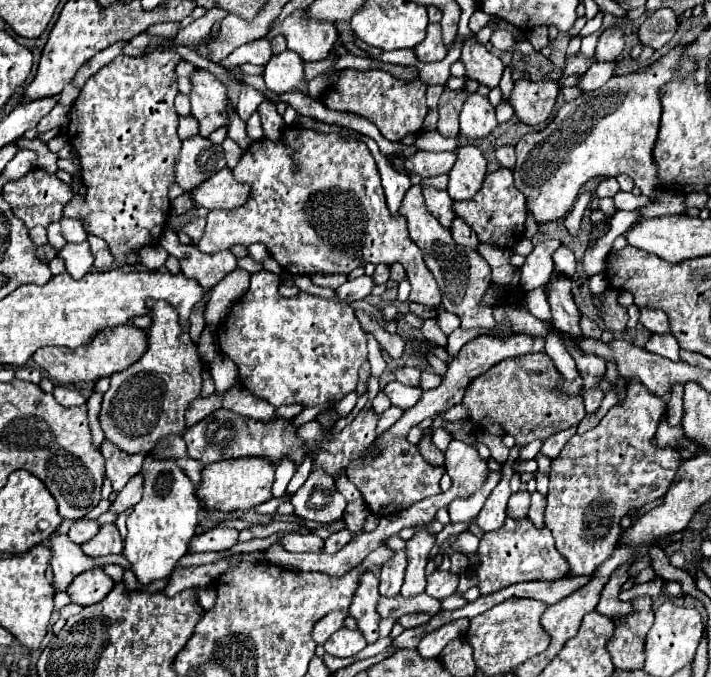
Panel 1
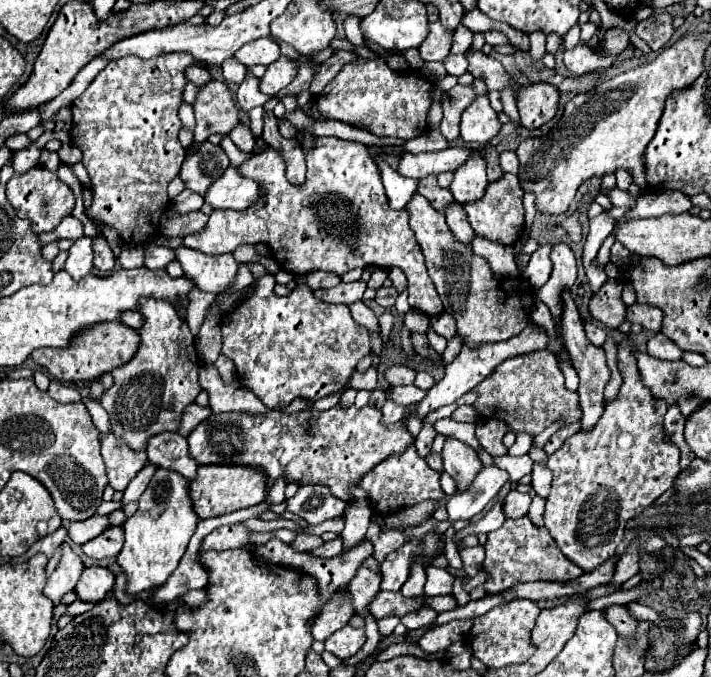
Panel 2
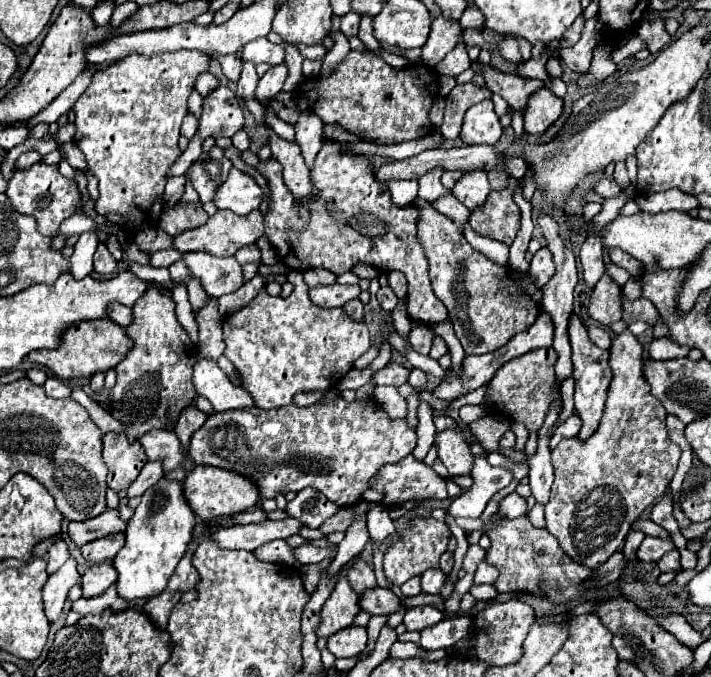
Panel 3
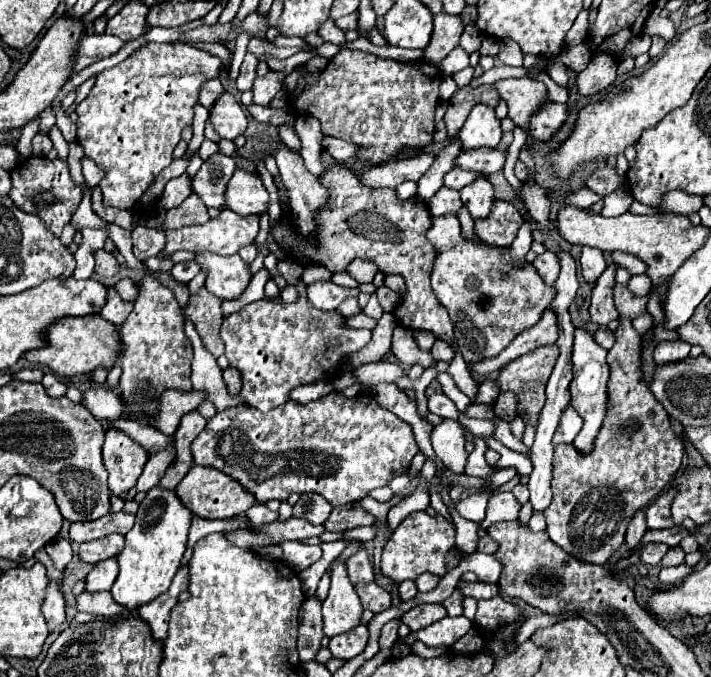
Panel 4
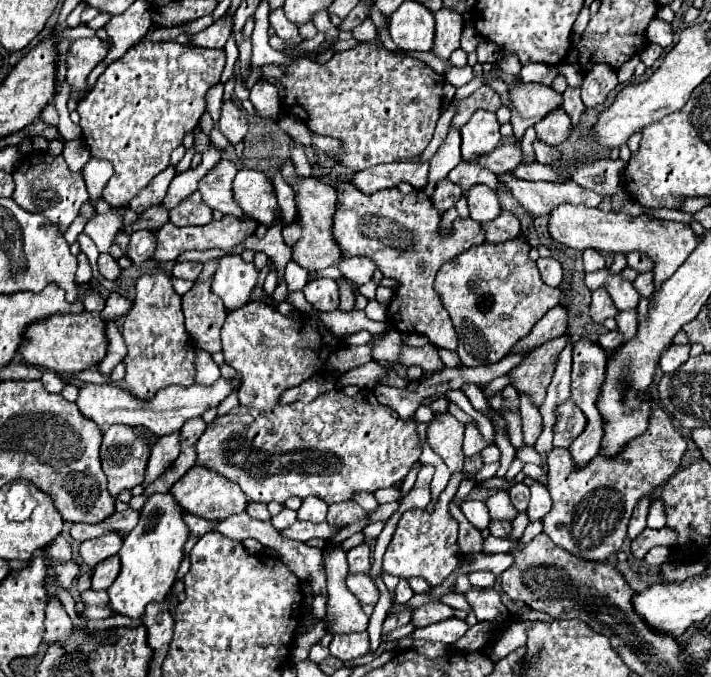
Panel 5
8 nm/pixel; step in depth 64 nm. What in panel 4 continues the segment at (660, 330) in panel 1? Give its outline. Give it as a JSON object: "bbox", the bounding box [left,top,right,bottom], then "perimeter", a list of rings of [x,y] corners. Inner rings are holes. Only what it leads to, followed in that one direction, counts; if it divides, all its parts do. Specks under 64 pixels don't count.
{"bbox":[614,282,648,320],"perimeter":[[[618,282],[614,284],[614,304],[616,304],[616,310],[620,312],[620,316],[634,320],[638,314],[646,312],[646,302],[648,302],[648,298],[638,298],[638,296],[630,294],[626,284],[618,284]]]}

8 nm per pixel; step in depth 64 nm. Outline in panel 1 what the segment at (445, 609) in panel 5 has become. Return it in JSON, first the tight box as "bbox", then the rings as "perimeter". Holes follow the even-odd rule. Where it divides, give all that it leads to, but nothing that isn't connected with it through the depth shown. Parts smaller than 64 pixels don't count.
{"bbox":[398,614,432,628],"perimeter":[[[406,614],[406,616],[398,618],[398,624],[402,624],[404,628],[416,628],[416,626],[426,624],[430,618],[432,618],[430,614]]]}

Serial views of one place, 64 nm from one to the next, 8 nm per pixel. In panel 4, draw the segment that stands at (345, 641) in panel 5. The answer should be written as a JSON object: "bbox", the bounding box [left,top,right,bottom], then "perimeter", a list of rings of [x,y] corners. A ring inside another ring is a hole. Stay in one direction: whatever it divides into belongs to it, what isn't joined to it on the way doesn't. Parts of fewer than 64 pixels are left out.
{"bbox":[330,624,368,660],"perimeter":[[[362,624],[346,634],[338,634],[330,640],[330,652],[334,658],[342,658],[342,660],[352,660],[354,656],[358,656],[360,652],[364,652],[366,644],[368,644],[368,628]]]}

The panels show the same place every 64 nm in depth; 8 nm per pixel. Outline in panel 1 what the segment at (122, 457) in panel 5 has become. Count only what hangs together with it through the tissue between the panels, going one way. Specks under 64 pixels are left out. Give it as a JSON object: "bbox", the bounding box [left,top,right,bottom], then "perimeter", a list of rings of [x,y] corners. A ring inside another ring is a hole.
{"bbox":[100,440,146,492],"perimeter":[[[110,440],[102,442],[100,452],[106,460],[106,476],[112,482],[114,492],[120,492],[126,486],[126,482],[142,470],[142,462],[146,458],[146,454],[128,454]]]}

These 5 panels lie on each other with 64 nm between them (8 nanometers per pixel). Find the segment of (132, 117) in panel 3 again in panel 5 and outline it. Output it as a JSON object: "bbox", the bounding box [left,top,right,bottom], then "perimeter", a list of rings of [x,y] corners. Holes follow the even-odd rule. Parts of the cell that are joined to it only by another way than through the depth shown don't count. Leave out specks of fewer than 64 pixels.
{"bbox":[78,40,224,206],"perimeter":[[[144,40],[132,46],[122,58],[118,58],[104,70],[92,92],[78,104],[78,114],[90,154],[114,164],[114,176],[104,190],[104,200],[110,206],[128,206],[138,190],[148,186],[148,182],[156,174],[166,170],[172,150],[182,144],[186,132],[192,132],[198,126],[198,120],[206,110],[206,92],[220,82],[224,64],[224,50],[206,50],[190,48],[176,42]]]}

